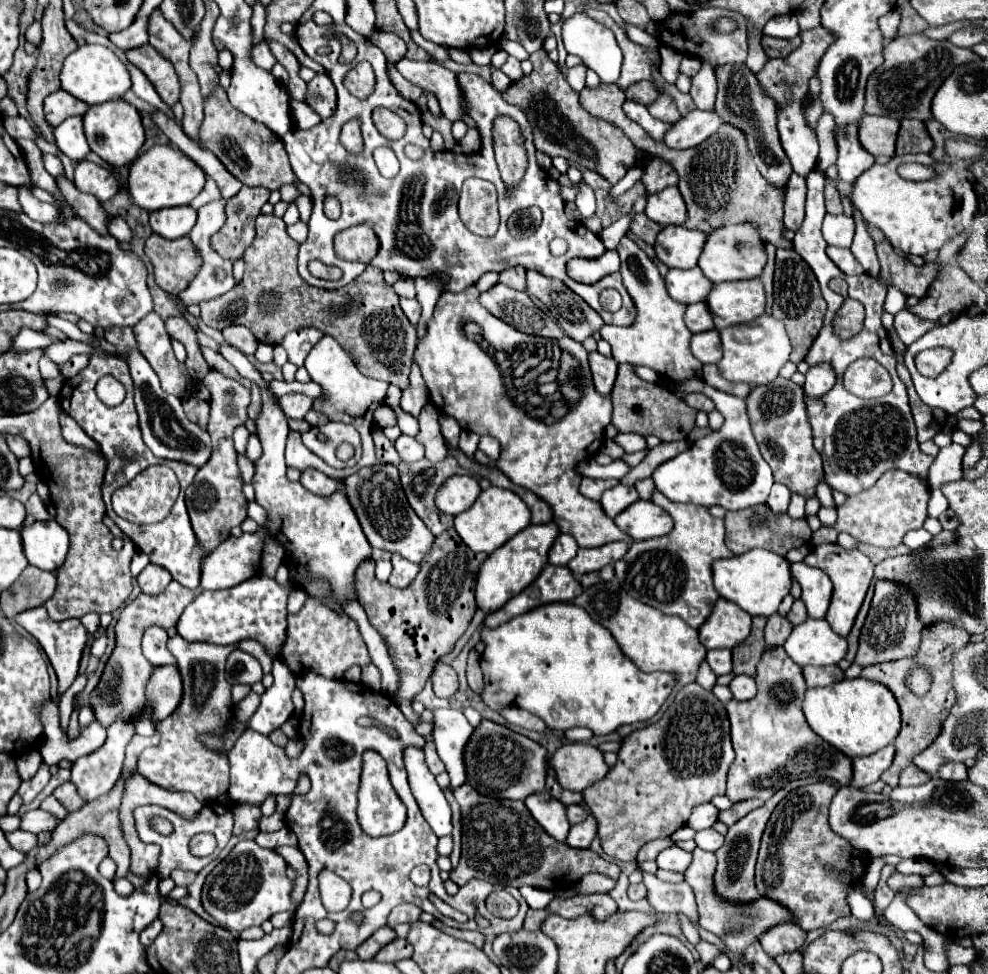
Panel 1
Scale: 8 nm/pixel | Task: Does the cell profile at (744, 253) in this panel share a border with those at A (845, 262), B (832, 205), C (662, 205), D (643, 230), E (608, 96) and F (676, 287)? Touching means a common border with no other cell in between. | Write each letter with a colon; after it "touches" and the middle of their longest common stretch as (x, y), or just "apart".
A: apart
B: apart
C: apart
D: apart
E: touches (739, 223)
F: touches (704, 274)

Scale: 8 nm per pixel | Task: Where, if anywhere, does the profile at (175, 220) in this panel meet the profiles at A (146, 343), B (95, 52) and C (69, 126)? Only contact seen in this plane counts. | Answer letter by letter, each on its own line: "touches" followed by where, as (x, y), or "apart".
A: apart
B: apart
C: apart

